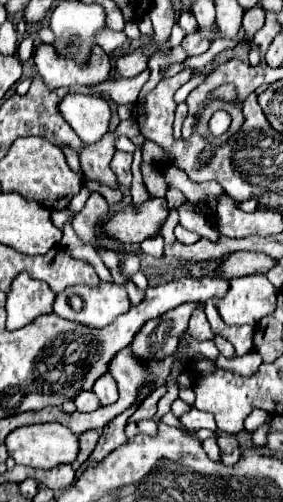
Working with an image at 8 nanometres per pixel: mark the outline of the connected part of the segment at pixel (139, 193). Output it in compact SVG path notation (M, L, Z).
M137 146L136 152L133 155L132 163L133 181L132 186L130 187L130 193L134 205L142 204L142 202L145 202L150 197L150 194L146 190L146 186L143 182L142 172L140 170L141 163L142 150Z

